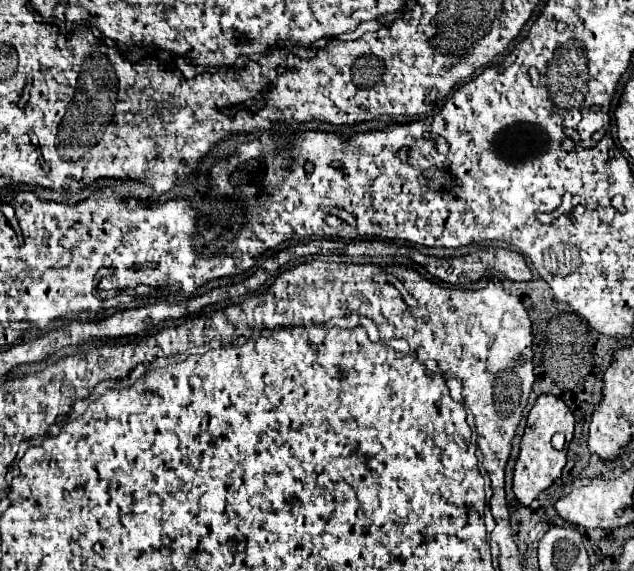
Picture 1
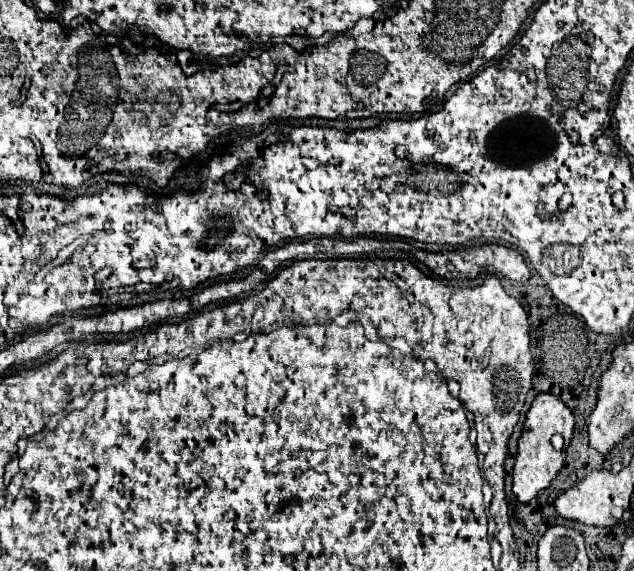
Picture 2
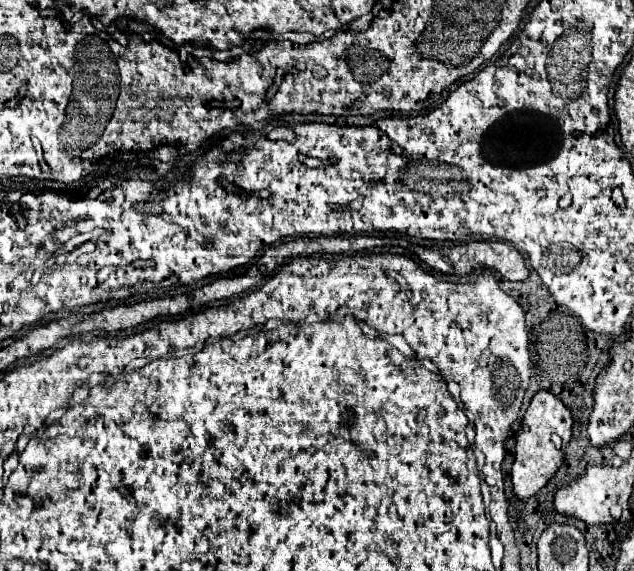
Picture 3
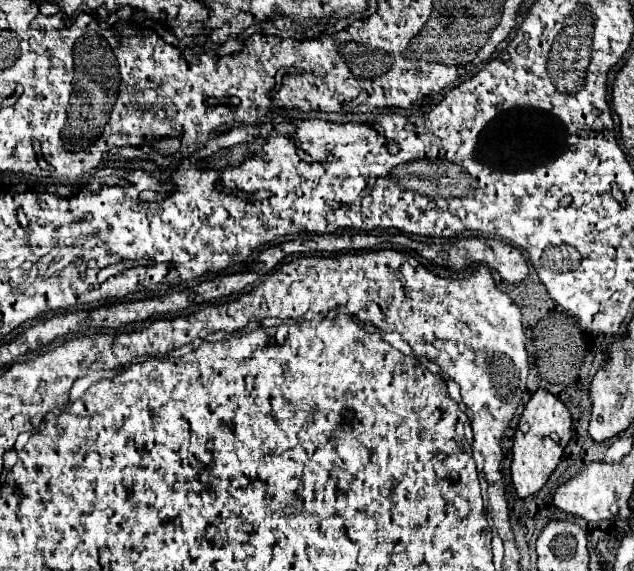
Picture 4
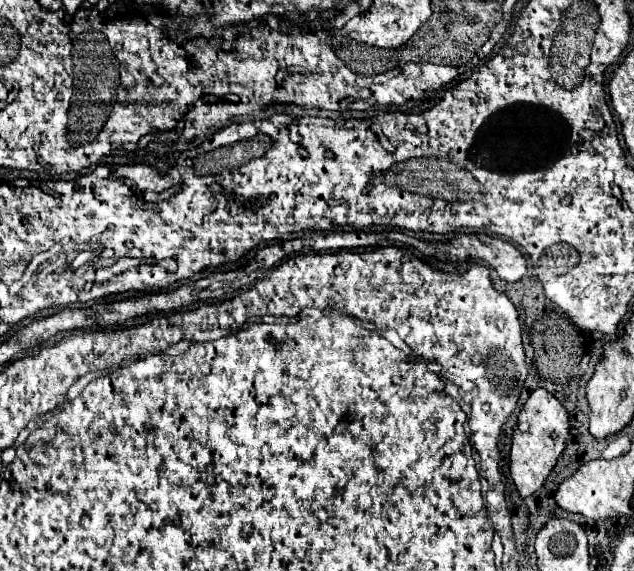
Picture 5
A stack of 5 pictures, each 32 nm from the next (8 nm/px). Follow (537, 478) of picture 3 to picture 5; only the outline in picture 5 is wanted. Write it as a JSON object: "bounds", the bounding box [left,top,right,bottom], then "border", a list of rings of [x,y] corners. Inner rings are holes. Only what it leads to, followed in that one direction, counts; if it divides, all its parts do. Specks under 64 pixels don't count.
{"bounds":[510,388,570,498],"border":[[[538,388],[526,400],[522,412],[518,414],[518,424],[512,436],[512,454],[510,454],[510,474],[516,484],[516,490],[522,498],[534,494],[548,478],[556,460],[560,458],[566,440],[570,438],[570,420],[566,408],[544,388]]]}

